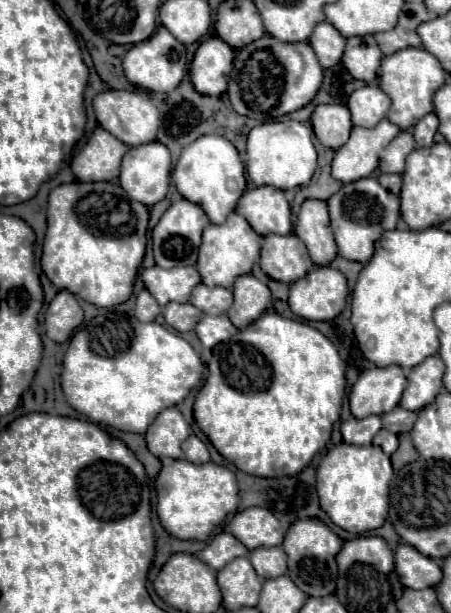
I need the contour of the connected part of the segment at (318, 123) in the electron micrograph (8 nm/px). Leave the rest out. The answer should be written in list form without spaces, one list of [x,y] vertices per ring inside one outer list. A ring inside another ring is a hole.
[[[317,105],[311,115],[311,123],[319,143],[333,151],[347,143],[353,127],[345,105]]]

